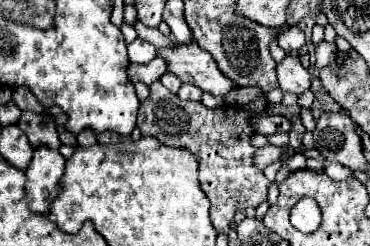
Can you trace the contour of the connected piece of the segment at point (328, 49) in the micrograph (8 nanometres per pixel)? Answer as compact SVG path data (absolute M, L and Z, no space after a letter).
M322 41L320 45L316 45L316 67L318 67L318 69L328 67L328 65L336 59L336 53L338 53L338 49L336 49L336 45L332 45L332 43Z

